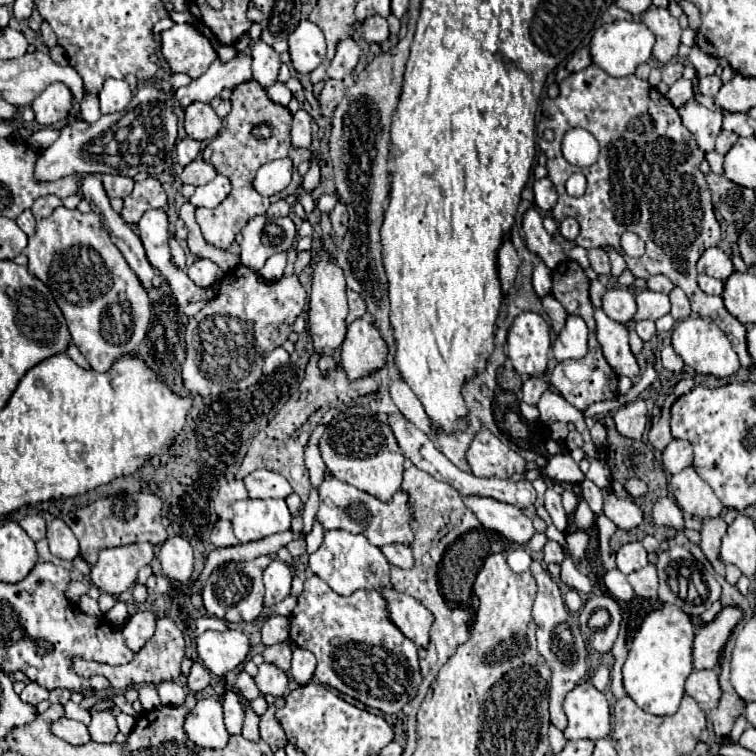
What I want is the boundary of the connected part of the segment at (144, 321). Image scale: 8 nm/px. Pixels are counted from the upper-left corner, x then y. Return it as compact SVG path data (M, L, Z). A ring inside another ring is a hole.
M65 206L55 208L51 216L43 218L37 224L37 230L29 238L29 244L23 250L23 254L29 258L27 264L29 272L49 286L53 298L57 300L59 308L65 314L73 344L81 350L81 354L95 372L107 372L113 366L115 358L129 356L135 352L135 348L141 344L149 330L151 304L145 288L141 286L133 270L127 266L123 254L111 242L109 234L103 230L101 218L95 212L83 214L79 210L69 210Z

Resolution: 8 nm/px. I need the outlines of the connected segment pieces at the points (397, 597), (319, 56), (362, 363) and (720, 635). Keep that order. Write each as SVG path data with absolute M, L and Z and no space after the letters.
M395 588L379 590L387 602L387 612L391 622L417 646L427 648L429 644L429 628L433 622L431 612L415 598Z
M301 18L299 26L289 34L289 56L297 72L313 72L325 58L325 38L319 26Z
M355 320L347 328L347 336L341 346L341 364L347 370L347 376L361 378L385 364L387 346L381 340L375 326L365 320Z
M723 608L719 616L697 628L695 638L693 638L693 666L697 670L701 668L715 668L719 662L719 656L723 652L723 646L735 628L735 624L741 620L743 612L739 608Z

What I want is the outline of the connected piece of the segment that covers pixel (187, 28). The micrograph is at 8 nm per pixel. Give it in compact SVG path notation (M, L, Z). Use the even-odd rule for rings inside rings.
M175 24L171 30L161 32L161 54L165 56L171 72L181 72L191 78L199 78L207 72L207 68L217 60L217 52L213 44L191 24Z

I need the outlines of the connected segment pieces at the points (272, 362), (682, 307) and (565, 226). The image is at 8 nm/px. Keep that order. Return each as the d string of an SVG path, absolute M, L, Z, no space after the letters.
M277 348L277 350L273 350L273 352L269 354L269 358L265 360L263 372L265 372L265 374L271 374L275 368L279 368L279 366L283 366L283 364L287 364L287 362L289 362L289 354L287 354L283 348Z
M673 288L669 298L671 298L671 316L675 320L683 320L683 318L687 318L691 314L689 300L687 300L687 296L685 296L685 292L681 288Z
M565 218L561 224L559 224L559 232L565 240L573 240L577 234L579 234L579 224L575 218Z

